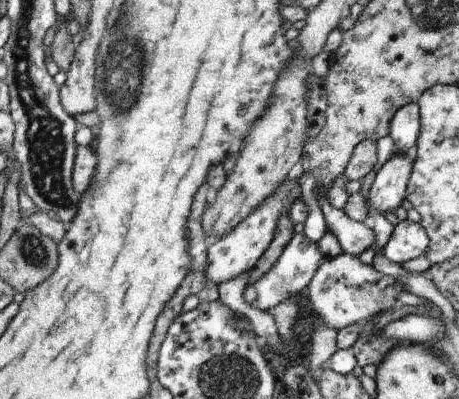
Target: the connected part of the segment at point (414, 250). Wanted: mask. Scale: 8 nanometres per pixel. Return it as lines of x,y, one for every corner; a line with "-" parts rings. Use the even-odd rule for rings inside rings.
406,219
394,226
388,243
383,247
383,254
390,261
402,264
420,257
428,244
428,234
421,224

